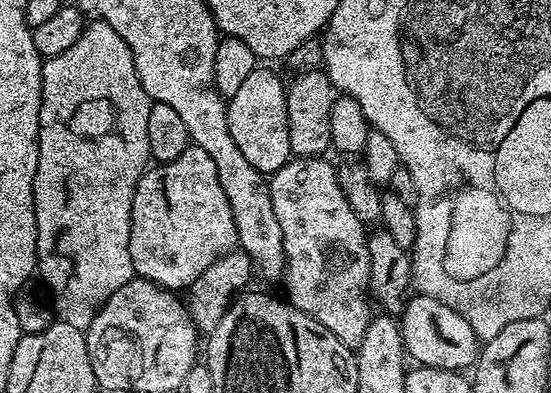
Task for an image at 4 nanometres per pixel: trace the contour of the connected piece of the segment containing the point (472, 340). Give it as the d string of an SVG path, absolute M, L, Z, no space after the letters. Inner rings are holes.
M414 293L407 298L406 306L400 316L403 349L415 364L423 367L439 367L449 371L465 372L473 368L480 350L480 341L476 333L472 333L472 325L460 317L448 305L436 301L436 297L428 297Z

